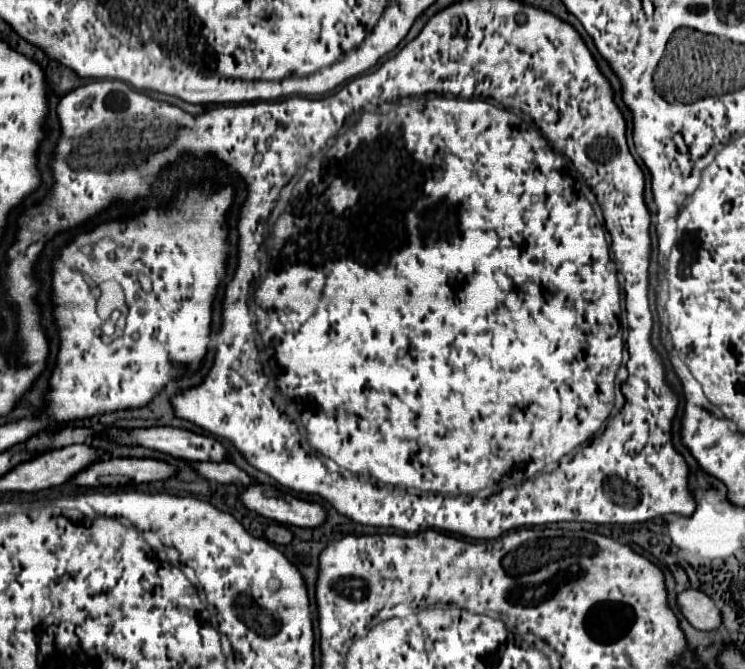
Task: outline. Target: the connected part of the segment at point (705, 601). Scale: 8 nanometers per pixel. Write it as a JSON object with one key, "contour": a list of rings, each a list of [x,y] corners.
{"contour":[[[687,588],[677,594],[677,606],[685,620],[697,630],[715,630],[721,626],[721,612],[711,598],[699,590]]]}

